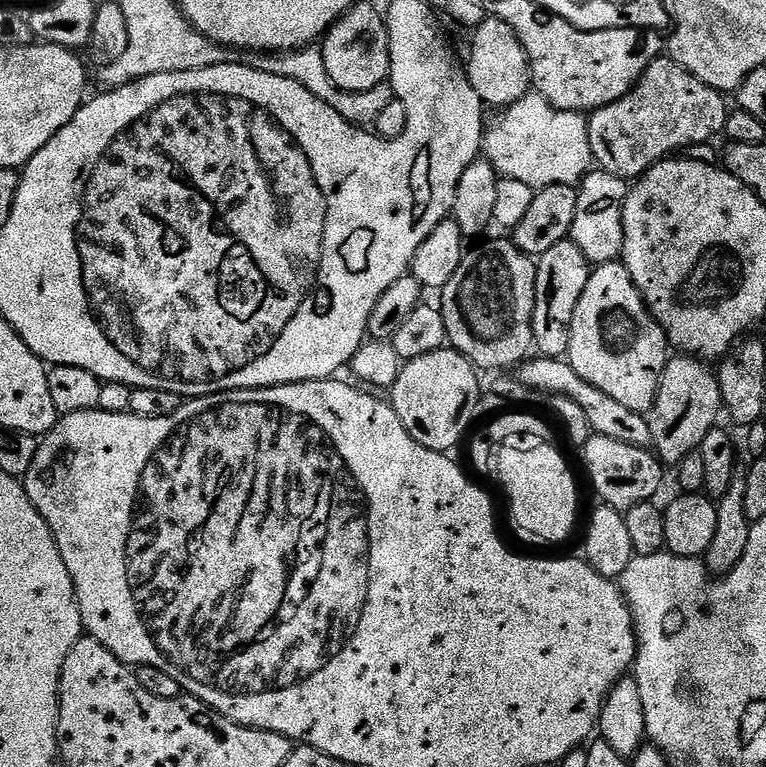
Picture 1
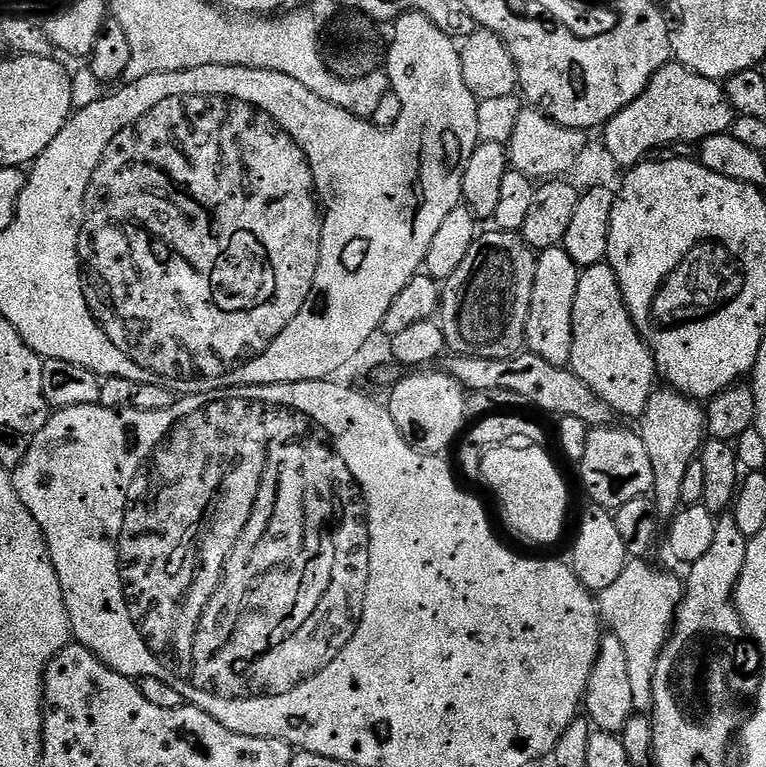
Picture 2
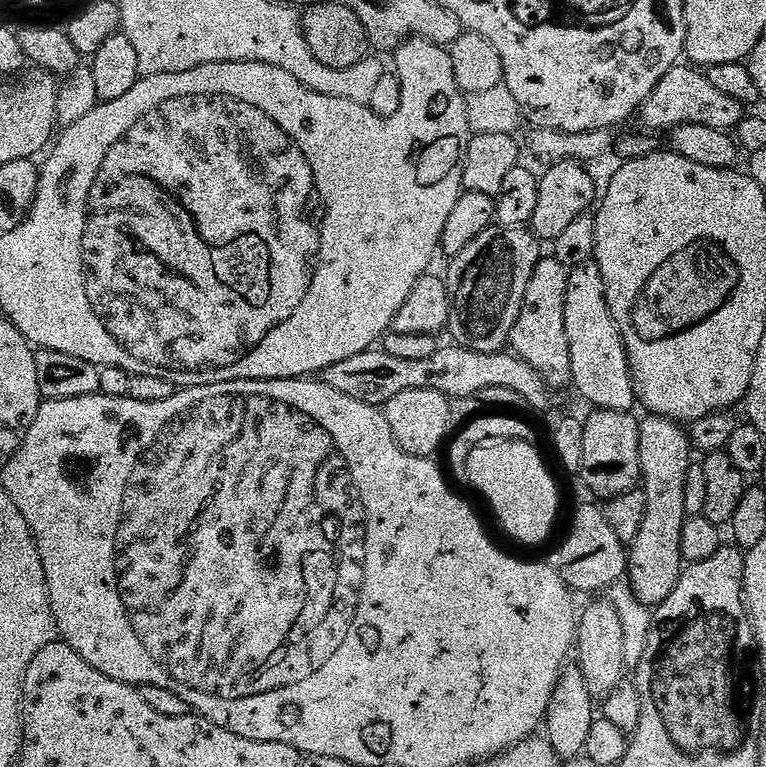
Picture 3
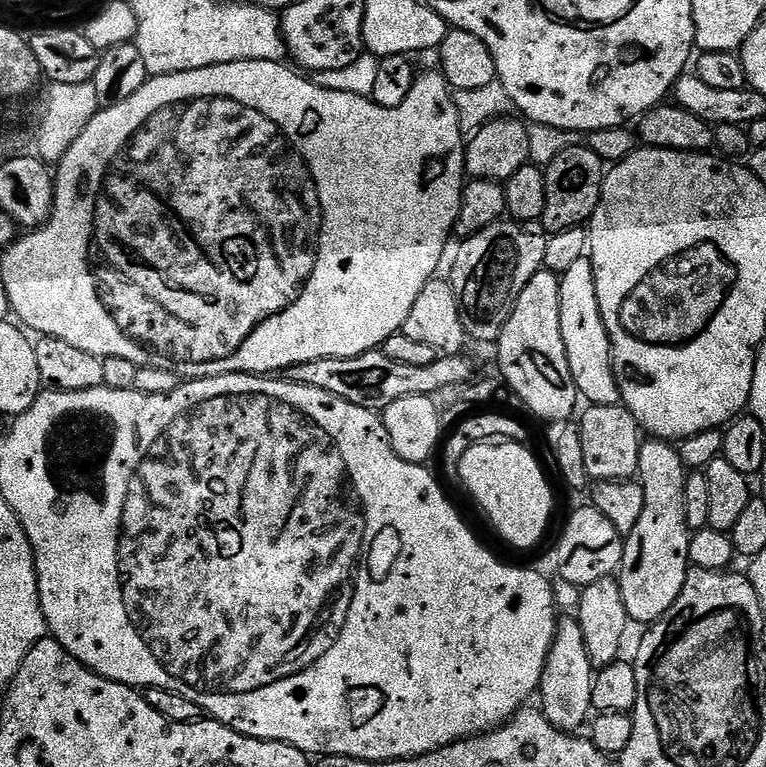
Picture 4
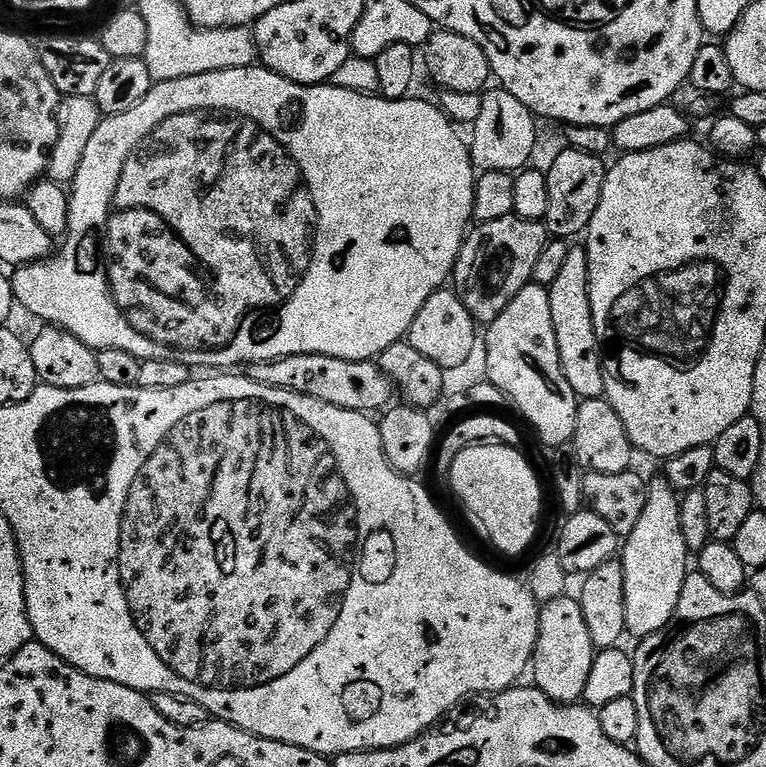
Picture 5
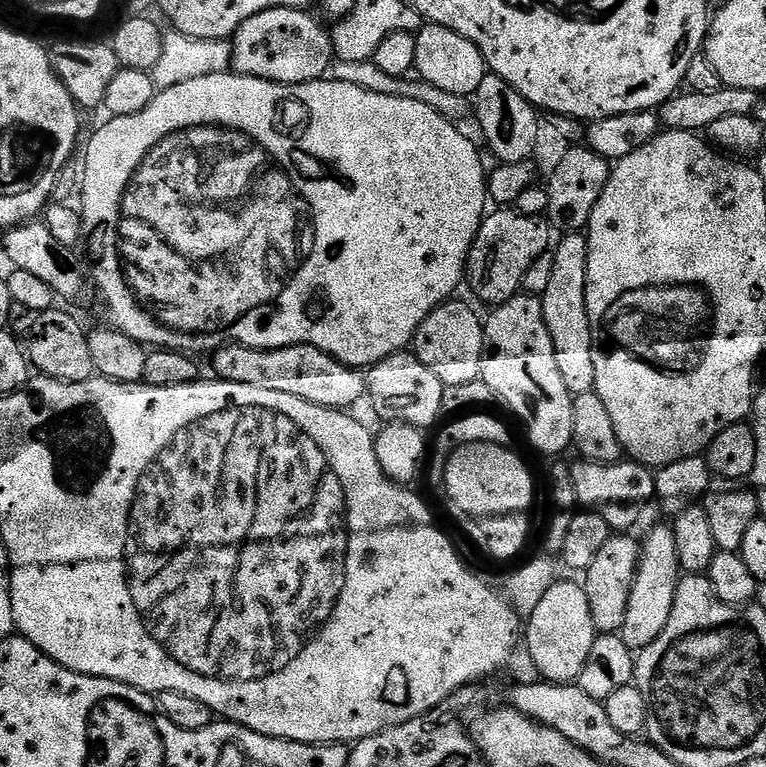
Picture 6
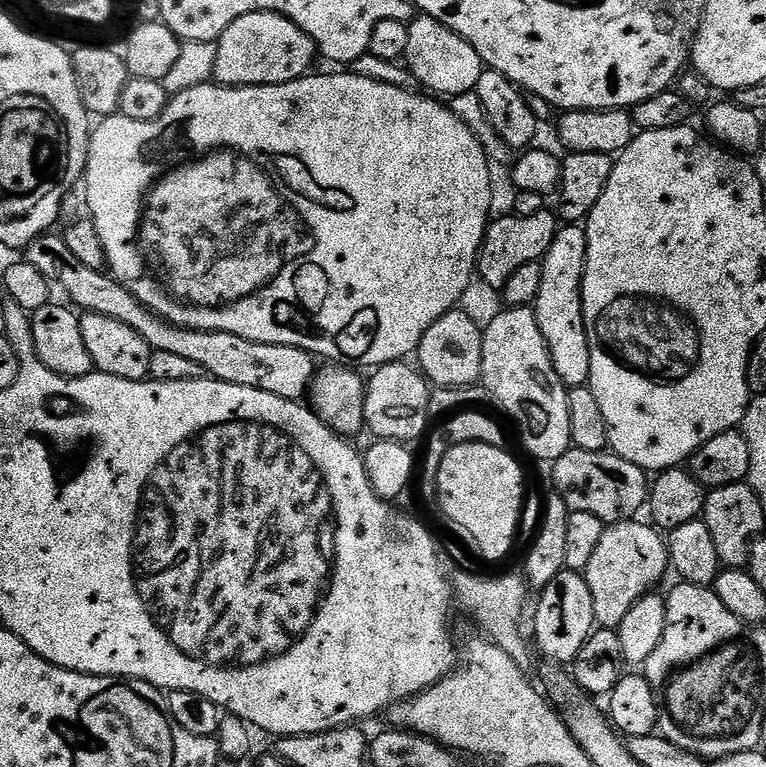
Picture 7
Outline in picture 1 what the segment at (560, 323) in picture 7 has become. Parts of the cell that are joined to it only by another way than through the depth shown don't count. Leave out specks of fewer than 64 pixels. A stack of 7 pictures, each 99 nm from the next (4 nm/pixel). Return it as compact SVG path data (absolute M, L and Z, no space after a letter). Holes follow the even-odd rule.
M624 263L597 264L589 271L586 290L582 290L578 306L574 306L566 359L579 376L590 382L590 386L598 386L598 390L610 394L610 398L615 398L617 402L622 402L622 406L635 412L651 412L662 370L666 370L670 359L670 345L666 334L644 304L642 294L638 286L634 286L634 278L630 278Z

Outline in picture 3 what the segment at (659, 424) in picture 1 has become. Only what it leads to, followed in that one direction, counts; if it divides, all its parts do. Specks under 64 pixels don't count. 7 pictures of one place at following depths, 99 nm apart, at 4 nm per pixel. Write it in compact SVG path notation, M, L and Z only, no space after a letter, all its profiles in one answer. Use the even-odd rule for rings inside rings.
M651 414L645 417L640 420L640 453L646 519L642 522L642 530L638 530L638 538L634 538L628 548L626 580L645 606L655 606L670 598L685 567L682 558L682 526L686 519L684 491L694 449L689 433L677 421Z

